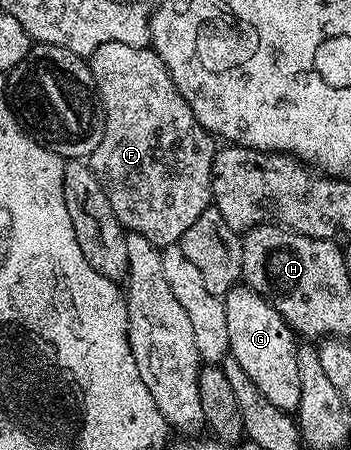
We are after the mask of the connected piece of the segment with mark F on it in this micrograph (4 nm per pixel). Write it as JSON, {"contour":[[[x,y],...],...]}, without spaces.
{"contour":[[[108,41],[108,45],[100,45],[91,53],[88,62],[98,90],[98,102],[102,108],[102,136],[100,145],[96,145],[94,152],[88,156],[90,171],[96,177],[96,181],[100,181],[108,197],[108,205],[112,205],[112,213],[116,213],[116,217],[122,222],[127,232],[144,237],[153,247],[159,249],[173,247],[182,240],[185,231],[192,226],[192,221],[196,221],[196,217],[200,217],[200,213],[204,213],[204,209],[211,206],[210,182],[212,181],[212,161],[216,150],[215,136],[202,128],[196,113],[192,113],[188,101],[184,101],[180,89],[176,89],[164,61],[149,46],[133,47],[132,45],[120,45],[120,41]]]}

